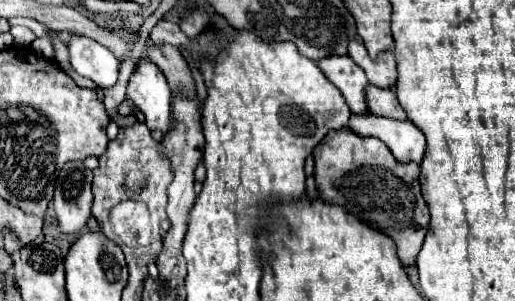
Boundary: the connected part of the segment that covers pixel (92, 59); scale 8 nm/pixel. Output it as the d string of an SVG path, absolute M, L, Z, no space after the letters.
M73 36L67 40L67 48L69 48L69 62L71 66L85 78L91 78L97 86L101 88L111 88L117 82L119 76L119 62L113 56L111 50L107 50L103 44L99 44L97 40L91 40L89 36Z

